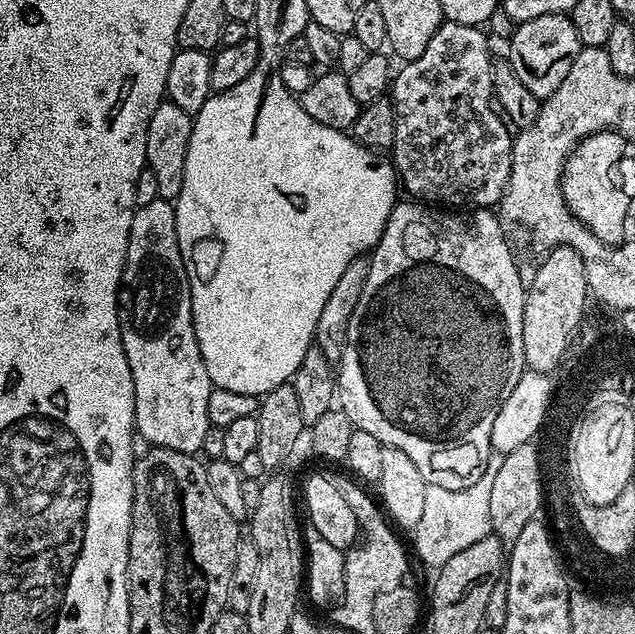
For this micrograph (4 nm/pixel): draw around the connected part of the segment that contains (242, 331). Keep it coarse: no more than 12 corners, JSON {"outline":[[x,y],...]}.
{"outline":[[262,55],[176,196],[213,386],[261,398],[376,248],[395,164]]}

